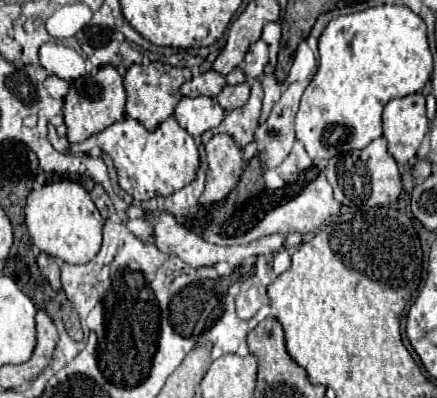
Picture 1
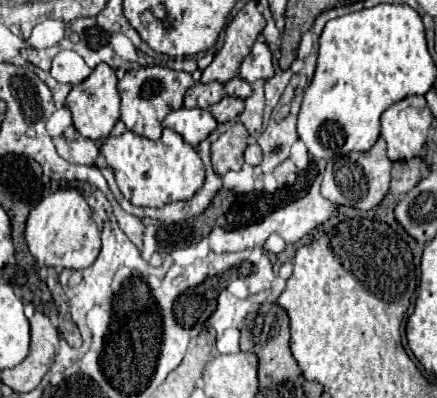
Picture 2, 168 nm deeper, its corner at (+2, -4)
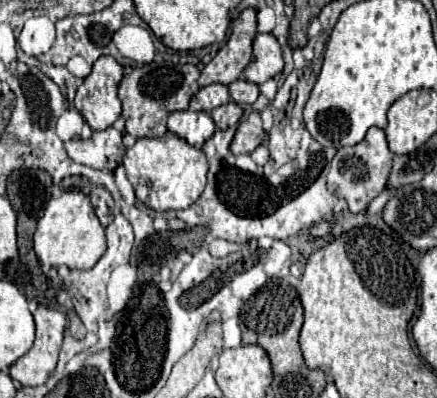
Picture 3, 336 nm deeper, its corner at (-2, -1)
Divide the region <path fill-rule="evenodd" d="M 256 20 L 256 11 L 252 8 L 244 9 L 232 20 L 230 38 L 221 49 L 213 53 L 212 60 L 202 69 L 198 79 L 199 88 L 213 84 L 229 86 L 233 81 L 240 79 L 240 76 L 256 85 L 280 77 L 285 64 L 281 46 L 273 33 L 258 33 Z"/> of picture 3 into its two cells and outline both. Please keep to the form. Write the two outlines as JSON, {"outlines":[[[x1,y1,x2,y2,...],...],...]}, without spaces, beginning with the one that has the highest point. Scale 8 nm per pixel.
{"outlines":[[[252,8,244,9,232,20,230,38,202,69,199,88,213,84,229,86,243,76,245,67,252,60,253,42,258,33,256,20,256,11]],[[257,33,253,42,252,60,243,71,243,79,260,85,280,77,284,67,281,46,273,33]]]}

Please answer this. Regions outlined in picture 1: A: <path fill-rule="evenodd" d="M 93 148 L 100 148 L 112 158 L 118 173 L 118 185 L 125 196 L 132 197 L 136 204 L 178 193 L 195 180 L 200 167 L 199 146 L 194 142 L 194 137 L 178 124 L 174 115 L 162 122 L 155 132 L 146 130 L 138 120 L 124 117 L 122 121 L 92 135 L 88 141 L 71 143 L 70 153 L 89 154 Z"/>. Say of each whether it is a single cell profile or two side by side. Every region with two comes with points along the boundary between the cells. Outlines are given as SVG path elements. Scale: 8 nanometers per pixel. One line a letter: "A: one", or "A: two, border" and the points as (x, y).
A: one

